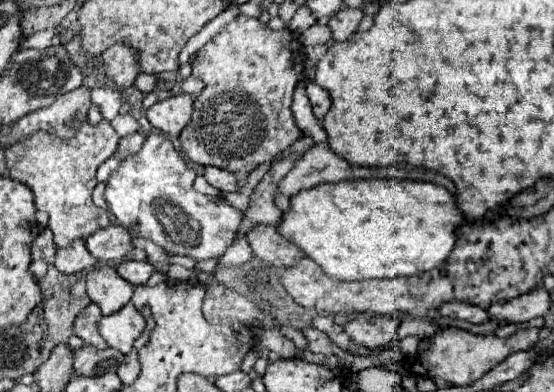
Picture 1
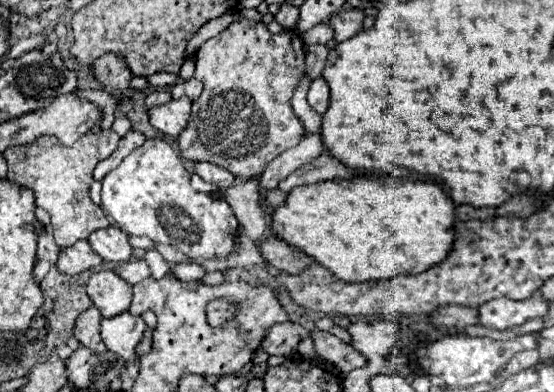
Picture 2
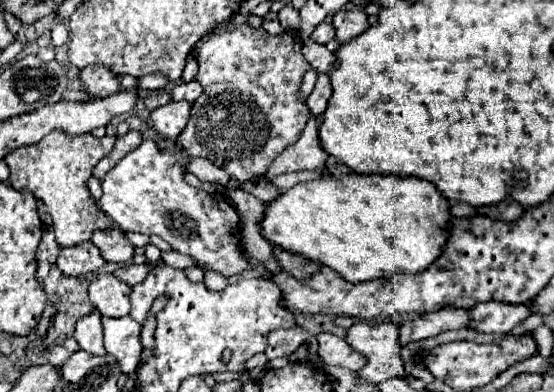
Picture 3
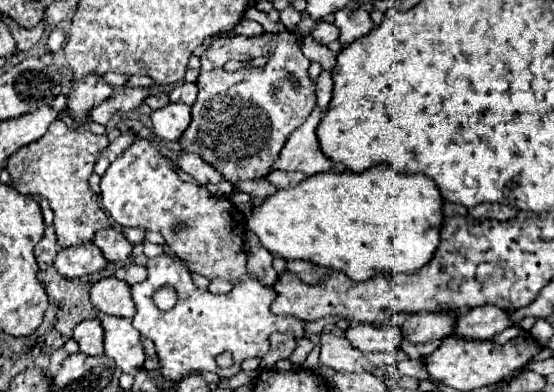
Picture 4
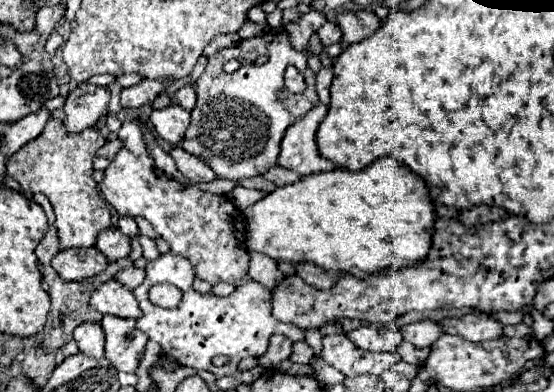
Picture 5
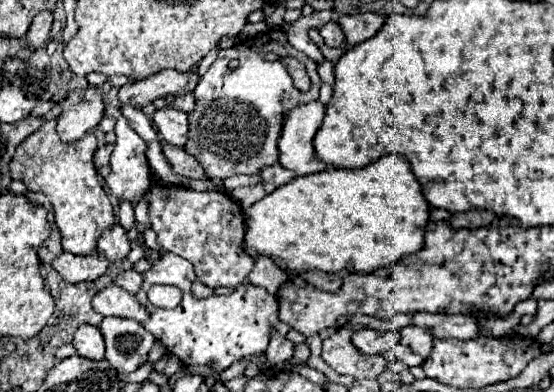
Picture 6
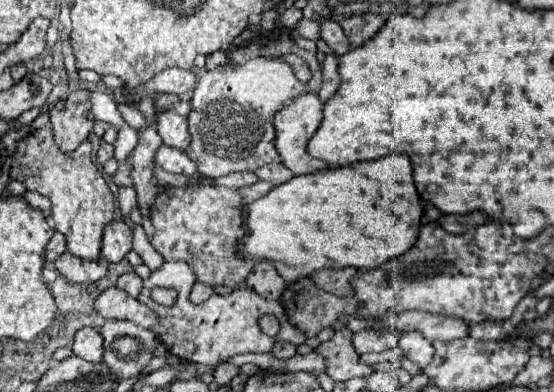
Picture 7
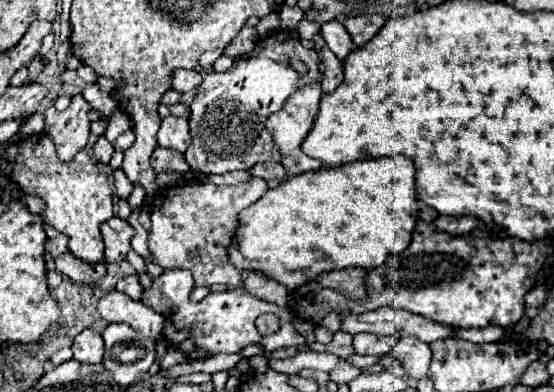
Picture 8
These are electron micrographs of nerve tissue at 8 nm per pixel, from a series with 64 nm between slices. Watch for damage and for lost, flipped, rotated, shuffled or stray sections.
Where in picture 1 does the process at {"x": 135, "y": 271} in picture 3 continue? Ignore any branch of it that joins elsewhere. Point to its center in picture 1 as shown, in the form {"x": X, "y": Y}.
{"x": 138, "y": 273}

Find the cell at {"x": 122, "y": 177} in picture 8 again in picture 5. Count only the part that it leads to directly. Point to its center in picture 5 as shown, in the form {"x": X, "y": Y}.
{"x": 125, "y": 224}

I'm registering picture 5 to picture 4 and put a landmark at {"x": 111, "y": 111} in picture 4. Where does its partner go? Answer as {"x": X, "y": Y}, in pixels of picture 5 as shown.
{"x": 111, "y": 111}

